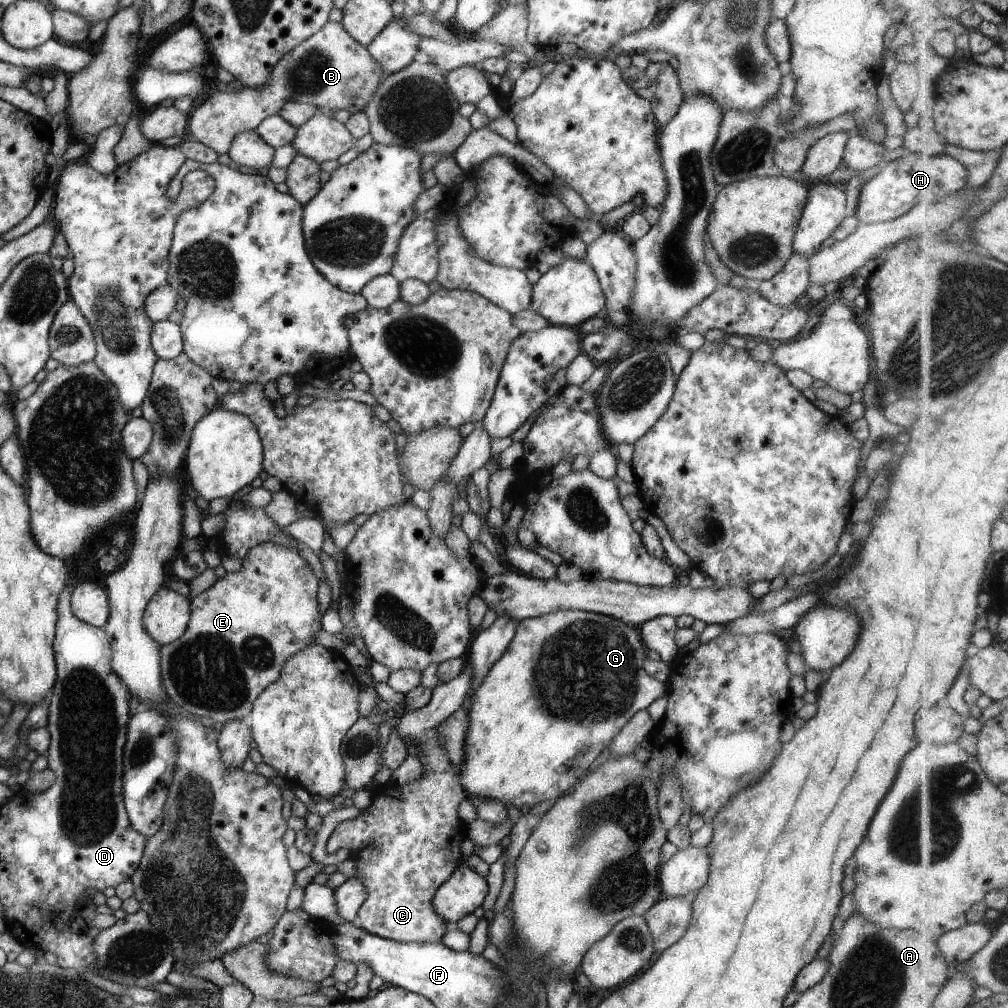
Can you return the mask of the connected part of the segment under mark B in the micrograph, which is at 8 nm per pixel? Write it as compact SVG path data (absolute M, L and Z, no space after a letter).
M328 20L317 32L284 52L262 85L228 91L211 87L188 114L187 130L218 155L225 154L235 135L254 130L264 118L277 115L285 103L307 103L327 113L362 111L385 76L365 45L353 39L341 22Z

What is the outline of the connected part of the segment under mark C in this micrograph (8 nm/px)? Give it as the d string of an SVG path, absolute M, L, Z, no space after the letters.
M436 728L423 731L415 742L417 757L423 765L423 774L417 780L403 785L383 784L376 786L370 803L364 811L345 823L338 824L326 840L326 851L332 853L338 848L350 848L349 858L357 864L358 878L365 889L367 898L357 909L355 918L350 921L353 926L372 935L392 941L428 941L438 942L443 933L451 927L432 911L430 903L435 889L463 861L460 849L461 840L465 837L466 825L457 815L457 805L465 798L459 774L447 760L444 750L436 742Z

